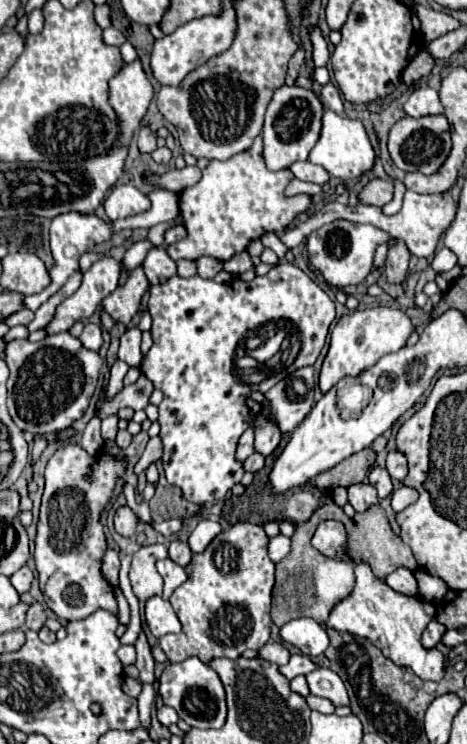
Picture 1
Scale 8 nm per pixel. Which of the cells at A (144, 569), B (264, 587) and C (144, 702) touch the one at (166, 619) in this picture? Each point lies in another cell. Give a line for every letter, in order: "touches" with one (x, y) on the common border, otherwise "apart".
A: touches (152, 597)
B: touches (177, 619)
C: apart

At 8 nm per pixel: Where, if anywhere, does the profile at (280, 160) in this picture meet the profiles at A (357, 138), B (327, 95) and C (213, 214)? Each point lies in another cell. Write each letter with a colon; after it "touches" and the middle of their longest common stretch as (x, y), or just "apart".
A: touches (319, 134)
B: touches (320, 99)
C: touches (265, 162)

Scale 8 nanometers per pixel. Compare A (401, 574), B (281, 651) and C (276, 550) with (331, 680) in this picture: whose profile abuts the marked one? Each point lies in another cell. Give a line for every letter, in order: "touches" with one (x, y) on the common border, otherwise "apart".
A: apart
B: apart
C: apart

